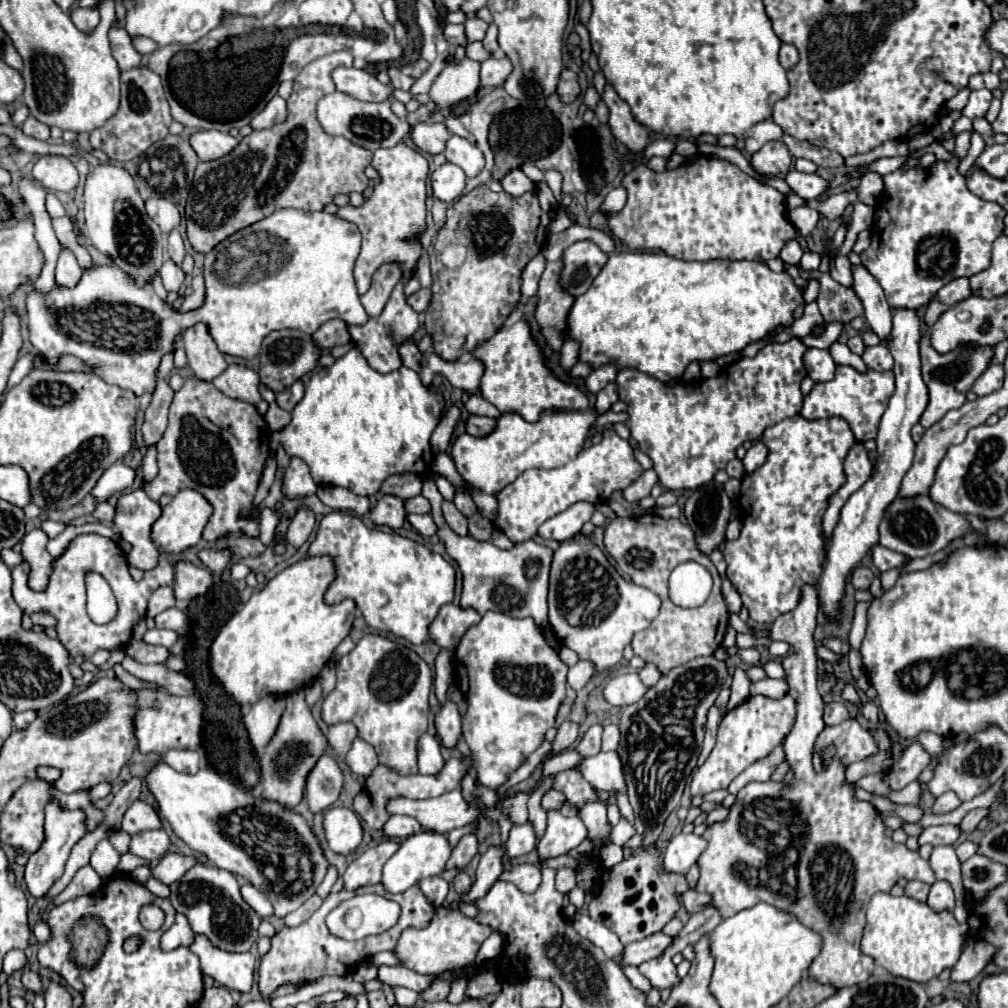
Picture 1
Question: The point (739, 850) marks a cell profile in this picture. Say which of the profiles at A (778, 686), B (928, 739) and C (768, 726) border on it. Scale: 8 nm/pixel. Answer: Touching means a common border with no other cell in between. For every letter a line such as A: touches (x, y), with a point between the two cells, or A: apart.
A: touches (787, 685)
B: apart
C: touches (794, 717)

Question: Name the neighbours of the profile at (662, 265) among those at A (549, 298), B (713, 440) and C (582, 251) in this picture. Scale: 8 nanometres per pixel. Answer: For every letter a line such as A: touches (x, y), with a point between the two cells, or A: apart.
A: touches (567, 317)
B: touches (645, 373)
C: touches (595, 277)

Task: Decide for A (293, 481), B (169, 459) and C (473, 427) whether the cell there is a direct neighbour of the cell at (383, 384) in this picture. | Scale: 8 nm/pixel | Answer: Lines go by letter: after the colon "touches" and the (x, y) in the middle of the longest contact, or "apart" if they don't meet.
A: touches (309, 468)
B: touches (270, 442)
C: apart

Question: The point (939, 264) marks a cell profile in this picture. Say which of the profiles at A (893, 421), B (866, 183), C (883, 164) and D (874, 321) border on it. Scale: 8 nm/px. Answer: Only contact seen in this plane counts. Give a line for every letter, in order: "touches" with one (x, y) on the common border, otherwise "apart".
A: touches (905, 309)
B: touches (882, 191)
C: touches (891, 172)
D: touches (879, 285)

